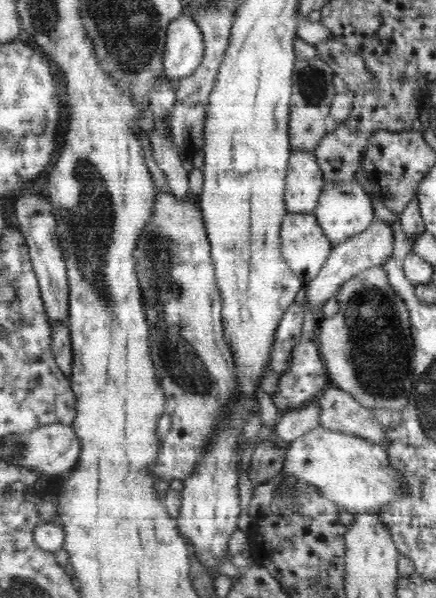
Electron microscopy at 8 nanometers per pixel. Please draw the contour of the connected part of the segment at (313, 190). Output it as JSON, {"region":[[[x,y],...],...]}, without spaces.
{"region":[[[291,151],[286,176],[287,212],[313,213],[323,192],[321,167],[311,151]]]}

